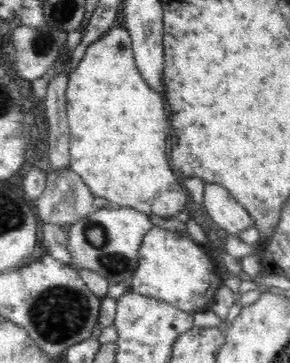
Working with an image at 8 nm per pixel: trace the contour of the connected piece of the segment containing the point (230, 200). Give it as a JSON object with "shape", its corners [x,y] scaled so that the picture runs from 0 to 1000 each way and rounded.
{"shape":[[[703,501],[700,551],[731,609],[793,647],[828,647],[879,620],[866,592],[769,510]]]}

